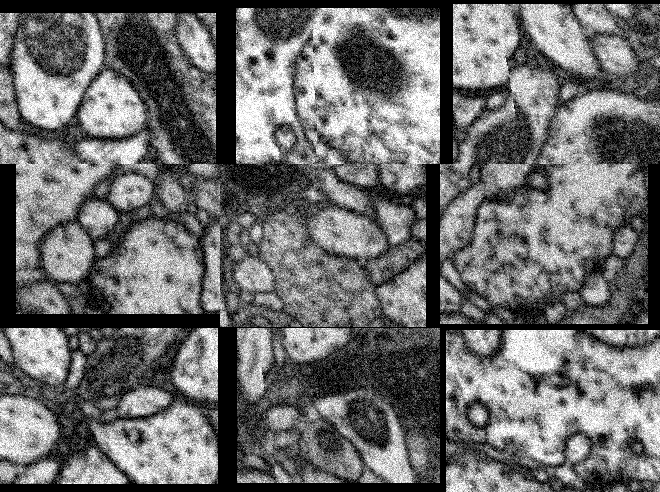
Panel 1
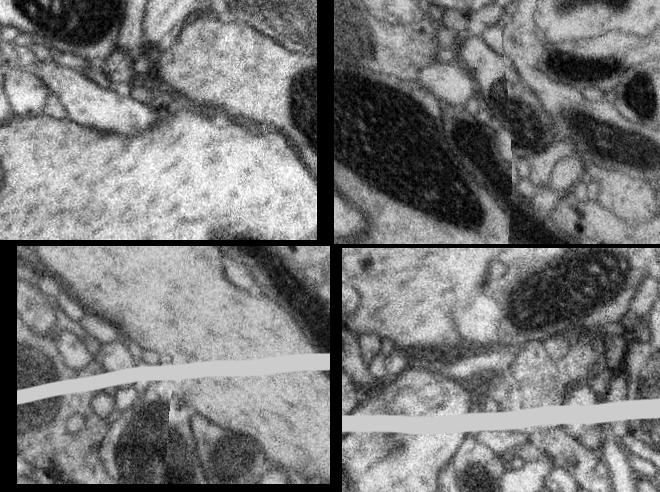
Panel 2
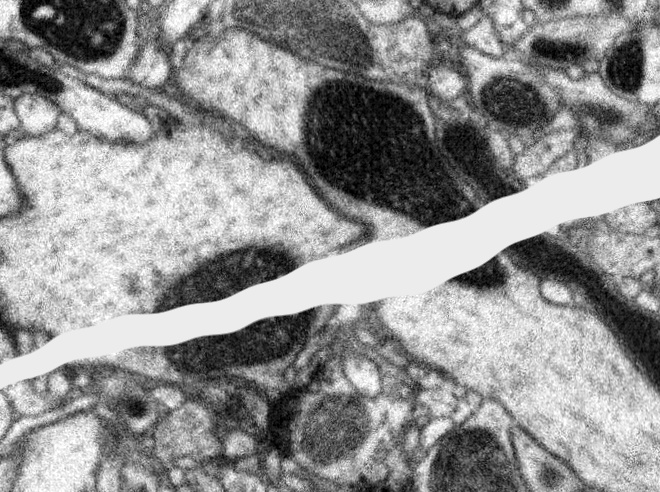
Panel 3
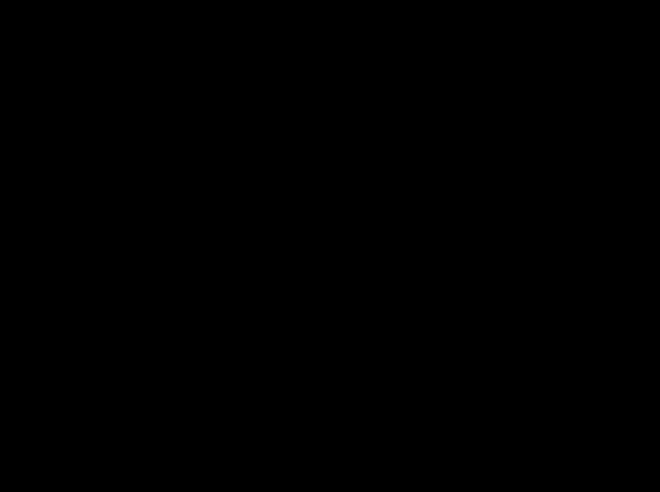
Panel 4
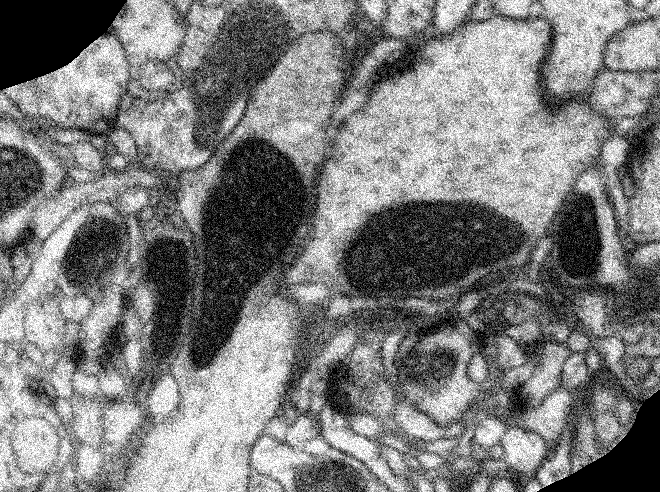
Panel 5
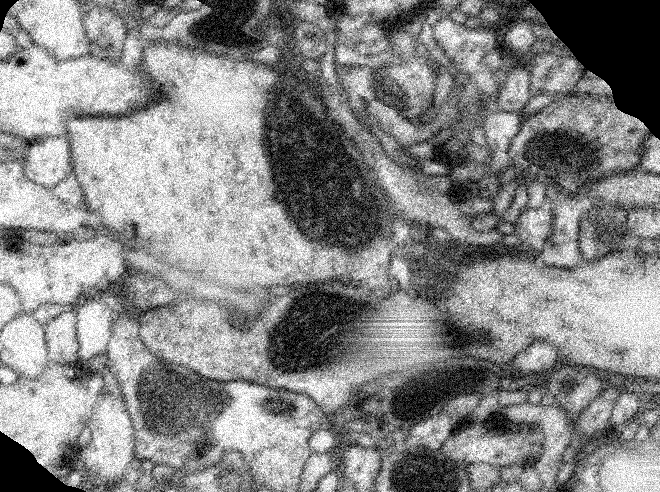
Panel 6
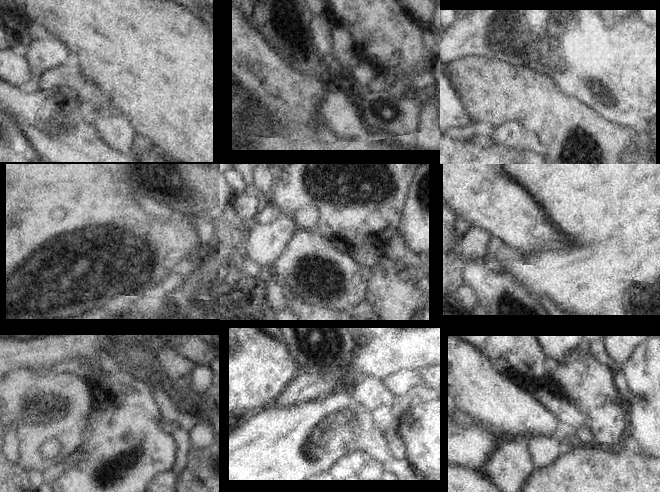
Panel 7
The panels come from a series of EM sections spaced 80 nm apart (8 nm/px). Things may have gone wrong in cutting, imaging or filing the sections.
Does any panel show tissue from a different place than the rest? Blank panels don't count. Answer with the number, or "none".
1

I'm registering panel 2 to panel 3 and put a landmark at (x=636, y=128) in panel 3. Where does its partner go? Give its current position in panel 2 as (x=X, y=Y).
(x=649, y=154)

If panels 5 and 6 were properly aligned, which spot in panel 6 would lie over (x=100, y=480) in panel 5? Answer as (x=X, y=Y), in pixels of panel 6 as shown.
(x=637, y=396)

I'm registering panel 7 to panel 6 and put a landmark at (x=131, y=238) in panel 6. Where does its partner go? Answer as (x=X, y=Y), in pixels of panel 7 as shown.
(x=617, y=459)

